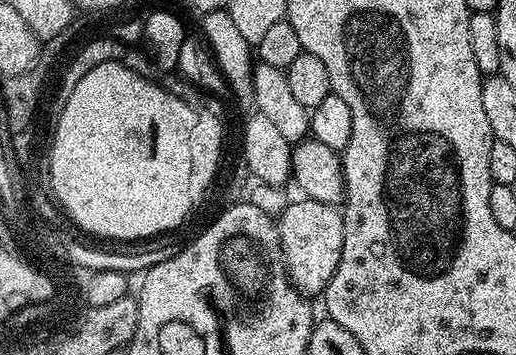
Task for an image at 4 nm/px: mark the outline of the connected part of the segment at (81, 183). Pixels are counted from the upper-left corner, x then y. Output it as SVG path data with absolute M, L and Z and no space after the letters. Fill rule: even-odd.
M111 61L107 65L95 67L88 71L77 87L69 92L69 101L65 103L67 113L61 115L59 123L59 138L53 139L53 171L49 175L49 186L55 192L57 200L63 204L63 209L72 217L70 219L80 230L96 233L103 239L112 237L115 241L135 241L138 237L152 239L157 229L167 230L167 225L180 218L181 211L187 210L187 129L191 129L191 113L187 113L185 102L177 99L177 95L169 95L162 84L150 81L150 76L138 73L135 69L125 67L120 61Z

